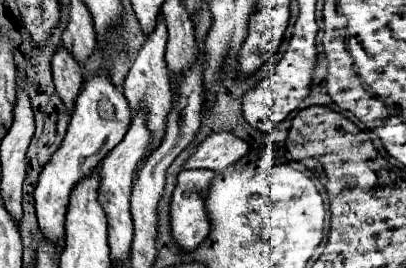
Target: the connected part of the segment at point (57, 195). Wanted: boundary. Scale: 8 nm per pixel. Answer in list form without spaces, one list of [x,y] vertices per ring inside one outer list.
[[[106,70],[84,80],[82,92],[72,112],[68,134],[62,146],[50,158],[50,162],[42,168],[40,180],[34,190],[36,216],[38,216],[38,226],[42,236],[46,236],[48,240],[54,240],[54,238],[64,240],[68,198],[74,186],[78,184],[78,180],[82,180],[82,176],[90,176],[90,172],[94,172],[94,168],[102,162],[102,158],[122,140],[122,136],[126,134],[126,128],[130,126],[130,116],[132,116],[132,110],[128,106],[128,100],[122,96],[122,92],[114,88]]]

